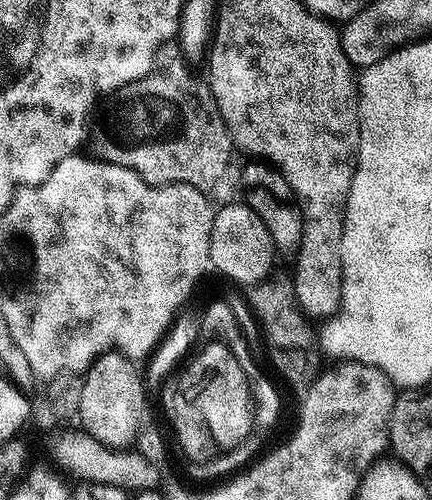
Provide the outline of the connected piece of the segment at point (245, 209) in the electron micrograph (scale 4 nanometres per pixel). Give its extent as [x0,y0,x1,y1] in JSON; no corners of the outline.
[211,203,277,287]

